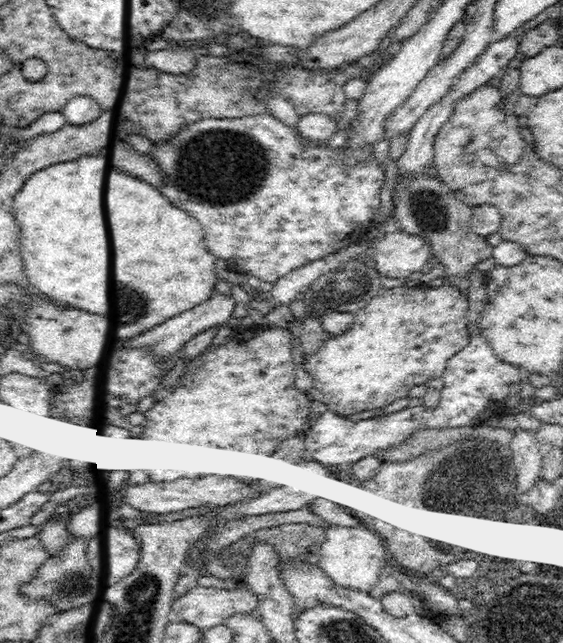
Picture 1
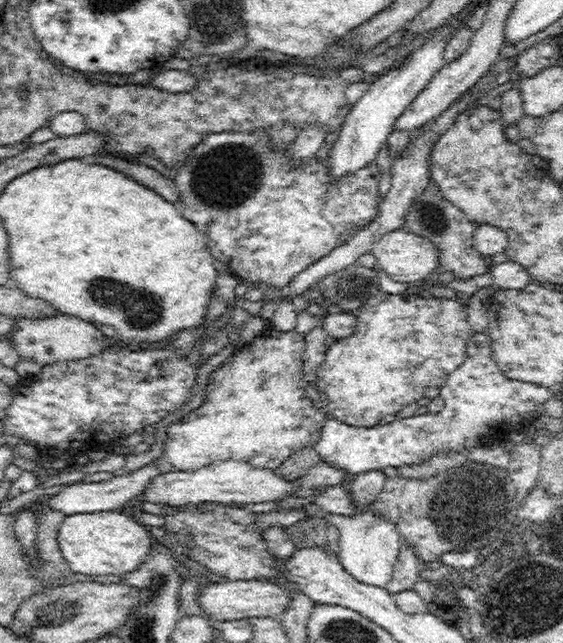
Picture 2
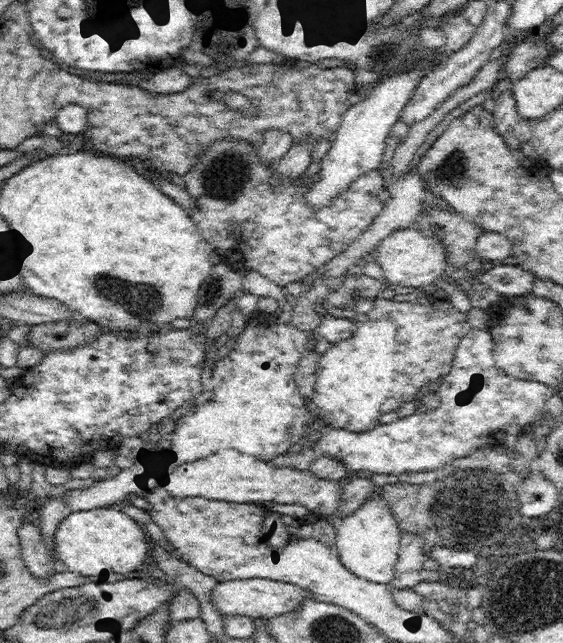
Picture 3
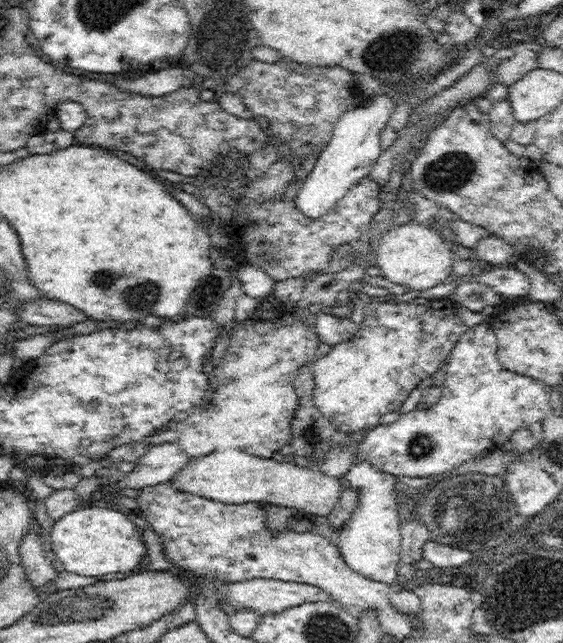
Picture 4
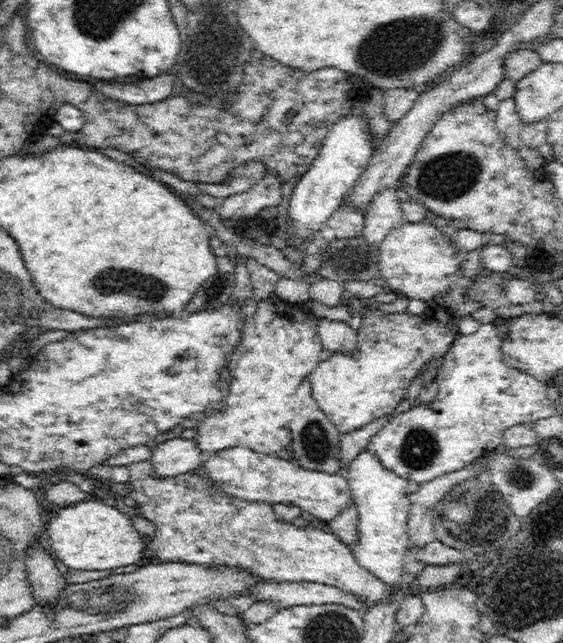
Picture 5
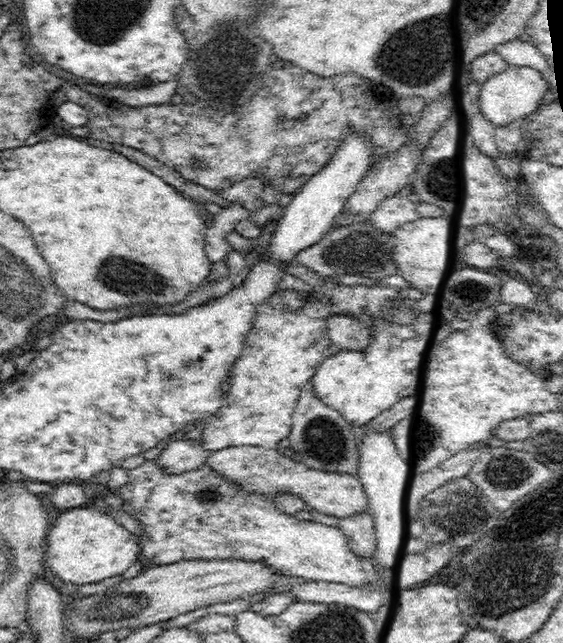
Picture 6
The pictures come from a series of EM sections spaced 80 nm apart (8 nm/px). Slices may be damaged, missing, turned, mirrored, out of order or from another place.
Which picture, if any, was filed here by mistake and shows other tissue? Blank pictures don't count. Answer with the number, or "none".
none

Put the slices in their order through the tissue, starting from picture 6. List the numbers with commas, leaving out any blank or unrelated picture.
6, 5, 4, 3, 2, 1

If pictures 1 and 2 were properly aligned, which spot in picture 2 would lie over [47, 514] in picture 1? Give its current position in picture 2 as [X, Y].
[21, 495]

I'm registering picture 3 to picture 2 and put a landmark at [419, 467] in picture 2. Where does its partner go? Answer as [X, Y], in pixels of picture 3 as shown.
[415, 468]

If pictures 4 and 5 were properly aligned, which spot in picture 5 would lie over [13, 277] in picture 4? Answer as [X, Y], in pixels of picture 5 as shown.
[11, 284]

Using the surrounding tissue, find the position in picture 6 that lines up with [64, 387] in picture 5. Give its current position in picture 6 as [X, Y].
[71, 381]

